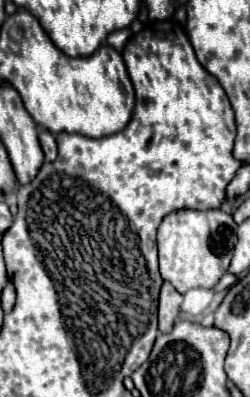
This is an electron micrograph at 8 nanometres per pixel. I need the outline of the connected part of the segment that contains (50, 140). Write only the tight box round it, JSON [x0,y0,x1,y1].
[39,129,57,161]

